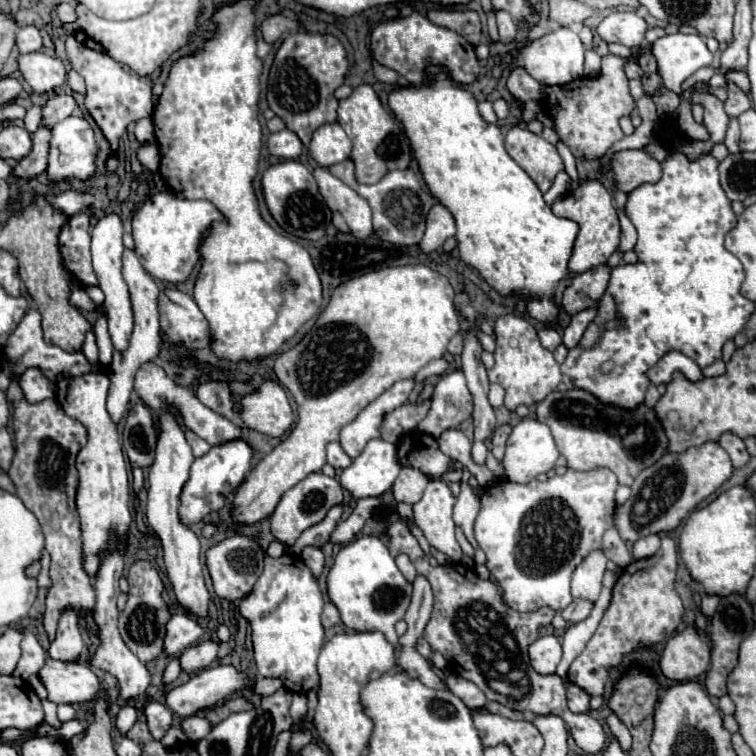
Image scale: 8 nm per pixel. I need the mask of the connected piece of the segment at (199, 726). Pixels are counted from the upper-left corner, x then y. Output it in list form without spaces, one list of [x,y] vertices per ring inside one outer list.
[[[193,715],[191,719],[183,719],[181,725],[183,725],[183,731],[187,733],[187,737],[191,741],[203,739],[211,731],[211,727],[213,727],[205,717],[199,717],[199,715]]]

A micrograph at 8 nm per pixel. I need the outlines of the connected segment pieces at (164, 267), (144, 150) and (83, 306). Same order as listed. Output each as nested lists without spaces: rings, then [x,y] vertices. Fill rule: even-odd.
[[[157,191],[151,195],[133,215],[135,253],[139,255],[145,271],[165,283],[183,283],[199,261],[197,249],[203,241],[203,233],[213,221],[223,221],[223,215],[211,201],[179,199],[167,191]]]
[[[143,145],[139,149],[137,157],[139,157],[139,161],[141,161],[143,167],[147,167],[151,171],[157,171],[159,169],[159,151],[157,151],[155,145]]]
[[[73,289],[71,295],[69,295],[69,303],[73,307],[77,307],[79,311],[91,311],[91,307],[95,307],[95,303],[91,301],[91,297],[83,289]]]

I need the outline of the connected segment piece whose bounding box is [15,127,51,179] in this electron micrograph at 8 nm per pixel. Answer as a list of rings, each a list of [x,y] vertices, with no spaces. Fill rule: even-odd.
[[[39,127],[33,133],[33,149],[31,153],[21,159],[15,167],[15,175],[29,179],[29,177],[37,177],[47,169],[47,155],[49,155],[49,139],[51,139],[51,131],[45,127]]]

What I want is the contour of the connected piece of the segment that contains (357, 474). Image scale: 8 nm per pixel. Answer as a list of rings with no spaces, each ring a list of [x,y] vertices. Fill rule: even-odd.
[[[373,439],[363,453],[341,471],[339,481],[355,499],[381,497],[393,487],[399,471],[401,465],[397,461],[395,445],[383,439]]]

